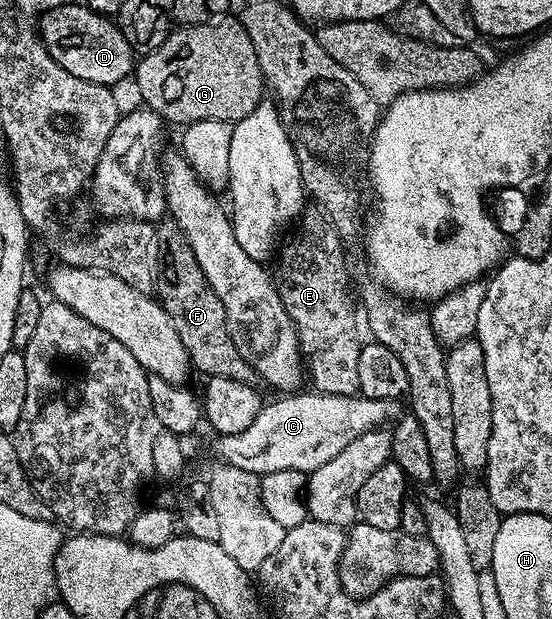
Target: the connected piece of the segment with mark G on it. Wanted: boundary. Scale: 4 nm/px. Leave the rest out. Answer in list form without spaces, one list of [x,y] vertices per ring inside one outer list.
[[[222,16],[204,26],[174,29],[159,48],[148,51],[142,58],[145,59],[142,62],[140,59],[135,66],[137,90],[145,101],[142,103],[166,123],[178,122],[181,128],[199,120],[223,120],[230,124],[243,120],[255,112],[263,100],[261,93],[267,90],[266,78],[259,68],[259,56],[255,56],[255,44],[251,44],[251,36],[247,36],[247,28],[243,28],[237,16]]]

